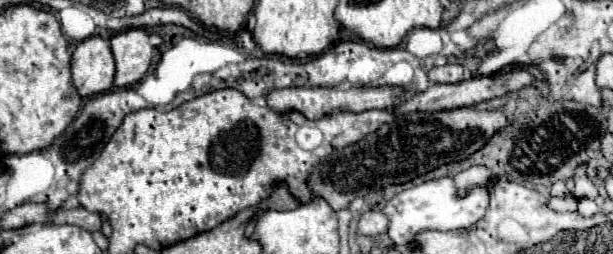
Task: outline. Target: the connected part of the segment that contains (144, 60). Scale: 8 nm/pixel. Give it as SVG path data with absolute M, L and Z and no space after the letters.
M130 28L110 38L112 52L116 56L116 80L120 88L138 84L150 68L154 46L150 44L148 32L142 28Z

